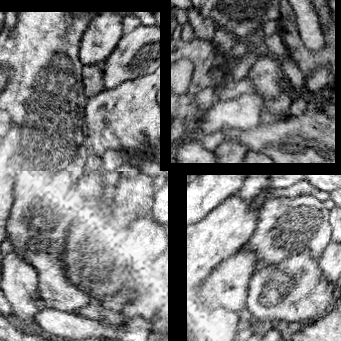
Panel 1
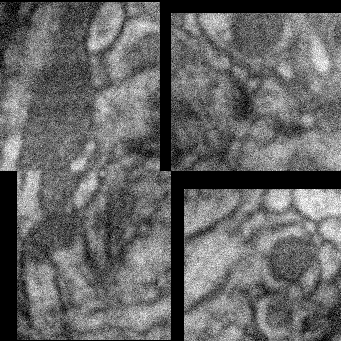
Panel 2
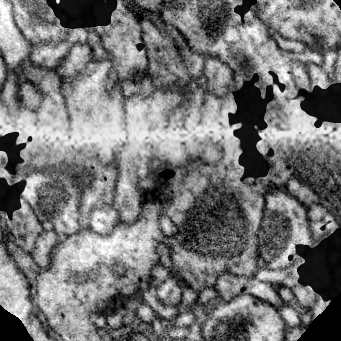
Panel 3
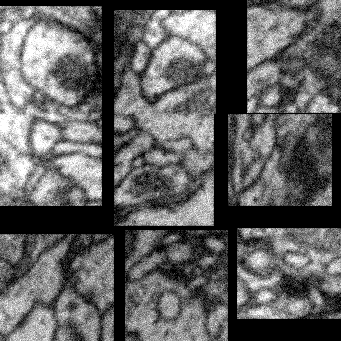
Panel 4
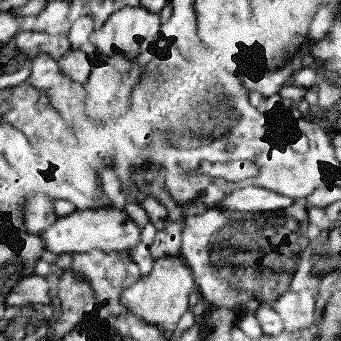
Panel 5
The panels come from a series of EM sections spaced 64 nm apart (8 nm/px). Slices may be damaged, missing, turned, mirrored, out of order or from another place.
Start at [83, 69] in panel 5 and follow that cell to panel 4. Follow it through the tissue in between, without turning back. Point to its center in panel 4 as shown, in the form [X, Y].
[141, 54]

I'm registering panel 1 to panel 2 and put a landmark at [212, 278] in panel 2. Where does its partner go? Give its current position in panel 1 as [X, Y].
[205, 264]

